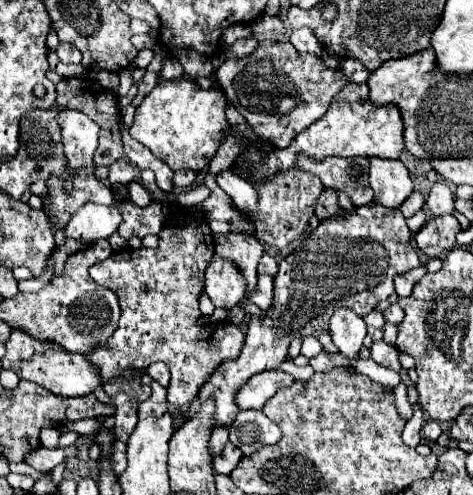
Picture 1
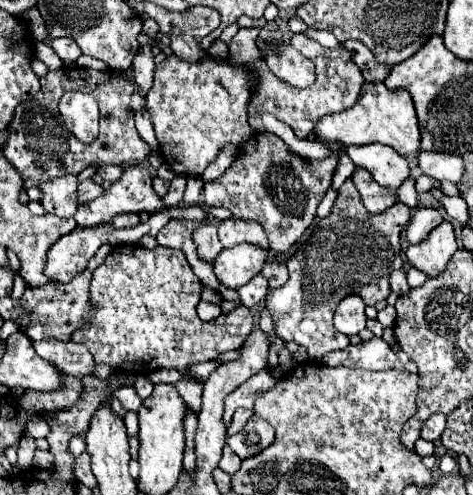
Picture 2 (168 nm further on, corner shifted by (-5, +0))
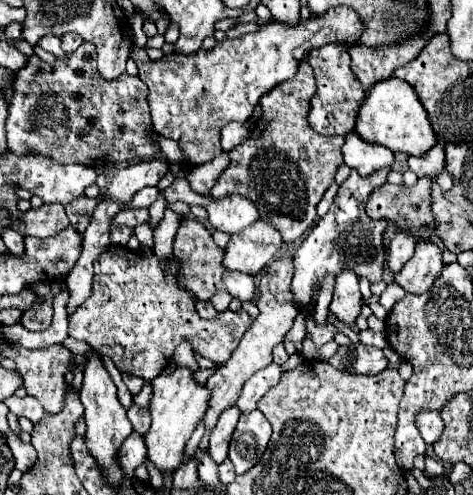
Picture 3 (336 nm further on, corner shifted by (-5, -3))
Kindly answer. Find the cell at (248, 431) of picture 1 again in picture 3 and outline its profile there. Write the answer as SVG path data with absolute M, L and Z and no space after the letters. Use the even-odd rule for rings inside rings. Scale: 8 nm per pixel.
M259 410L241 412L233 438L229 442L229 460L233 462L237 474L245 474L259 462L269 438L271 424Z

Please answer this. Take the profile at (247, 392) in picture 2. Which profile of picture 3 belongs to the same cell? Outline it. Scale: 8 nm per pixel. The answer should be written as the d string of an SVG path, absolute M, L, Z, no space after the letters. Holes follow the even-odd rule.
M227 408L217 426L213 428L211 436L209 436L209 456L213 458L213 462L221 464L223 460L227 460L227 448L229 448L229 440L231 440L231 434L235 430L235 424L237 424L237 418L239 418L239 408Z

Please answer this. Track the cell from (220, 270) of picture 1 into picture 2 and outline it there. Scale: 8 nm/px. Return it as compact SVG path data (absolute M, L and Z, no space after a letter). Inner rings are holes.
M249 243L223 249L213 261L213 273L227 289L239 289L249 283L267 261L267 251Z

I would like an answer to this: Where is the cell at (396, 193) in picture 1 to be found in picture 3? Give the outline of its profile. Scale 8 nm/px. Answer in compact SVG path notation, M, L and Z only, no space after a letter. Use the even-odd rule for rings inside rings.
M349 132L345 134L345 144L343 144L343 160L349 168L355 168L361 176L369 176L383 166L391 166L395 162L393 152L385 146L361 142L357 134Z

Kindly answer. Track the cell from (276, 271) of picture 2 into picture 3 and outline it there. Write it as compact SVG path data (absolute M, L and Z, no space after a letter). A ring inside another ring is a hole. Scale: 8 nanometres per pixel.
M281 256L277 260L273 260L259 278L257 284L257 308L259 308L259 316L253 320L253 324L247 328L247 332L241 338L239 348L233 352L233 356L207 380L207 388L211 390L211 402L209 402L209 410L203 418L205 424L205 436L199 444L201 450L207 450L209 444L209 434L217 424L217 418L221 416L223 410L227 410L229 406L237 404L237 398L241 394L241 388L245 384L245 380L249 380L257 370L265 368L271 364L271 350L273 346L277 346L279 342L285 340L285 334L291 330L295 316L299 314L297 304L293 302L293 292L291 292L291 278L293 278L293 258L291 256Z

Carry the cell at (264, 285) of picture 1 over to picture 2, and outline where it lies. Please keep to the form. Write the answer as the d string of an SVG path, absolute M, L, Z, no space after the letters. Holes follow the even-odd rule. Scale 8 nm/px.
M261 273L255 275L247 285L243 285L241 289L237 289L237 293L241 297L241 303L245 307L253 307L253 305L261 303L265 299L267 291L269 291L269 283L267 283L267 279Z

